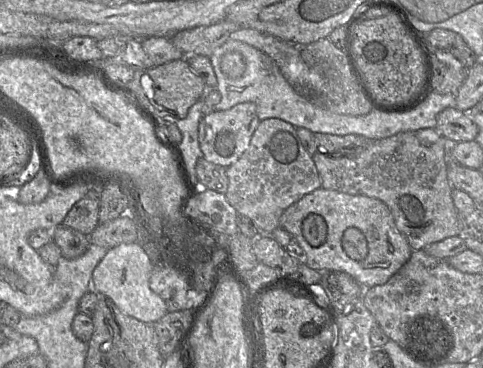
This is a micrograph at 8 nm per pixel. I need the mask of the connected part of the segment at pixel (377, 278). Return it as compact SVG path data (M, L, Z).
M316 189L284 210L279 227L290 233L302 248L304 263L308 267L317 271L344 272L364 288L385 284L413 252L405 236L397 229L389 208L380 200L363 195Z

